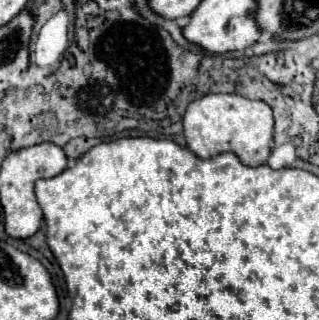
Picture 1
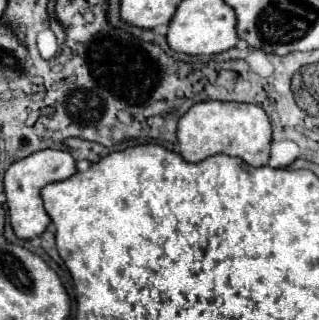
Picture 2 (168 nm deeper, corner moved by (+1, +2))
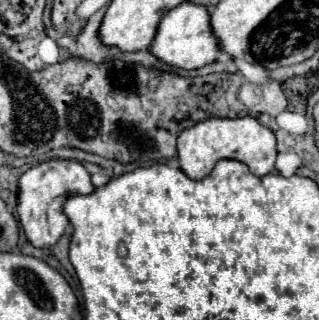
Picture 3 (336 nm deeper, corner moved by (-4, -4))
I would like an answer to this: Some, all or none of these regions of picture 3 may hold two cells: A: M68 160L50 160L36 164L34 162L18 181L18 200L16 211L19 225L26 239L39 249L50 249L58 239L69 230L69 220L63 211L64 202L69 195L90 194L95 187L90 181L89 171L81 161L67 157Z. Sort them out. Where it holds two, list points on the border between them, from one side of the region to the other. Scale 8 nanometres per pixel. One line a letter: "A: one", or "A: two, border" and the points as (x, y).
A: one

